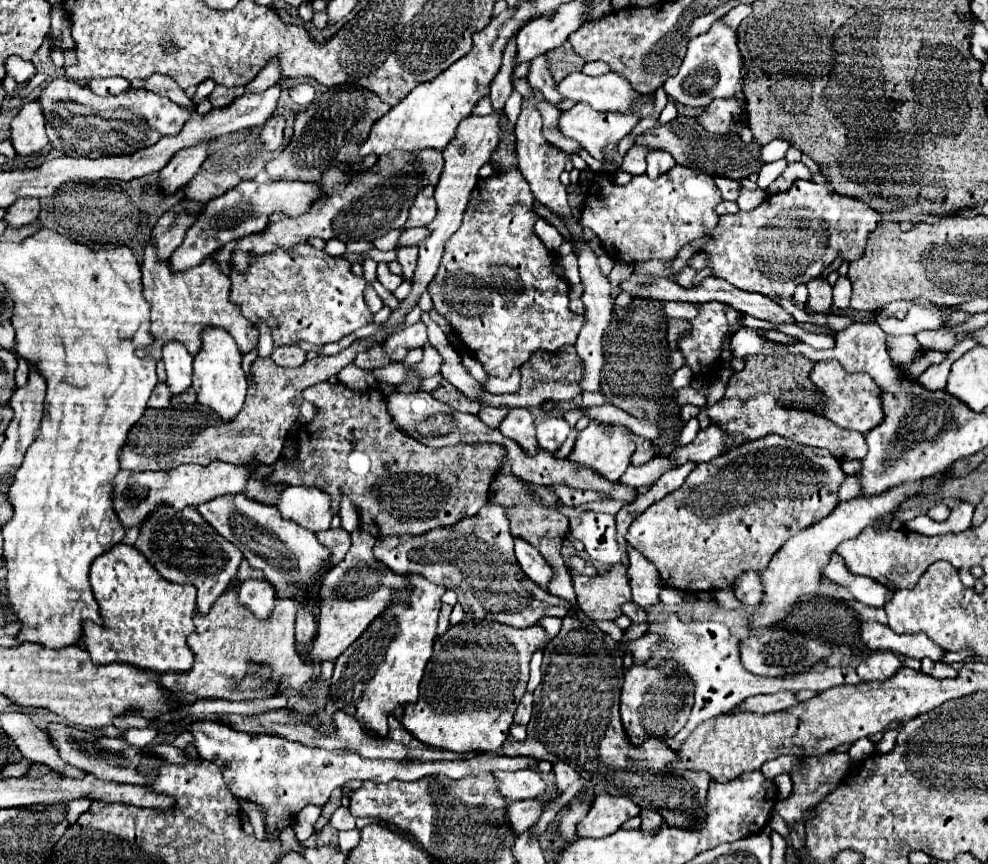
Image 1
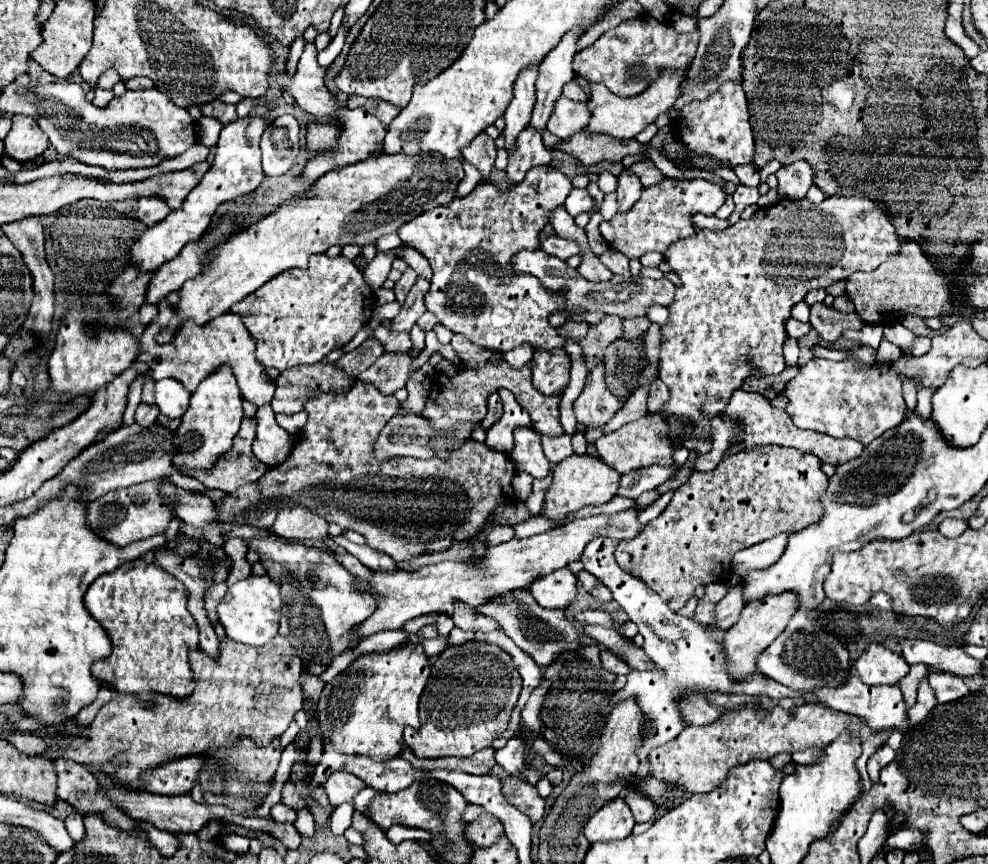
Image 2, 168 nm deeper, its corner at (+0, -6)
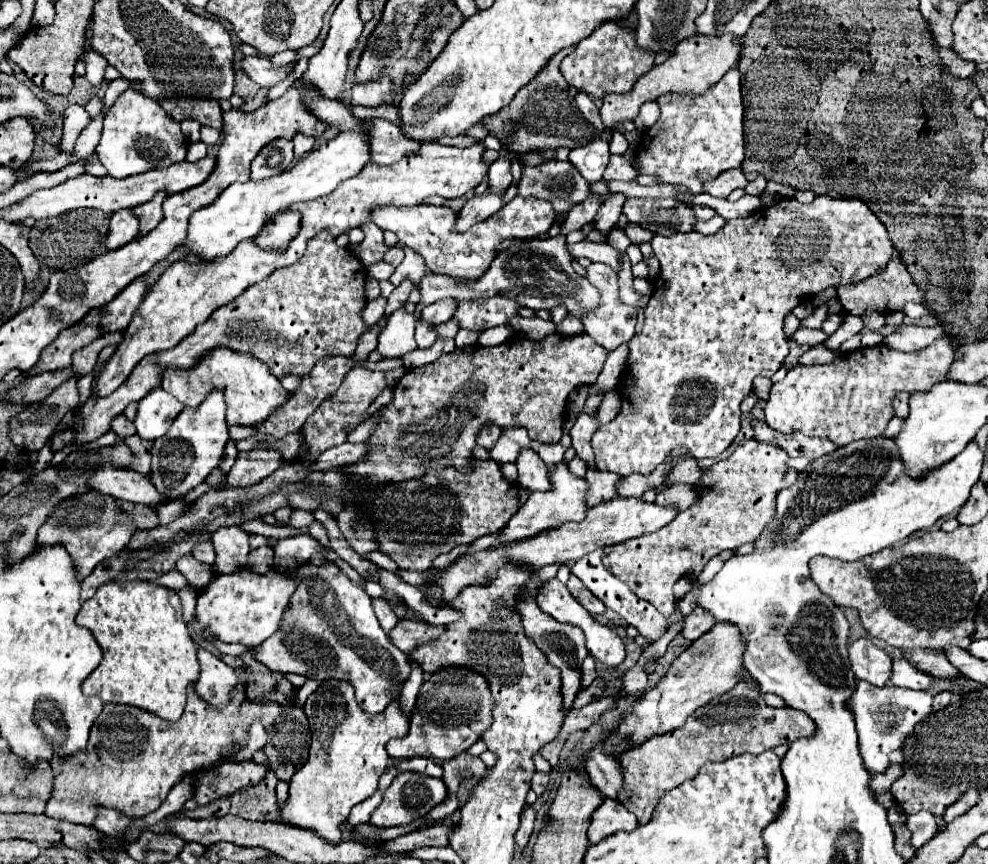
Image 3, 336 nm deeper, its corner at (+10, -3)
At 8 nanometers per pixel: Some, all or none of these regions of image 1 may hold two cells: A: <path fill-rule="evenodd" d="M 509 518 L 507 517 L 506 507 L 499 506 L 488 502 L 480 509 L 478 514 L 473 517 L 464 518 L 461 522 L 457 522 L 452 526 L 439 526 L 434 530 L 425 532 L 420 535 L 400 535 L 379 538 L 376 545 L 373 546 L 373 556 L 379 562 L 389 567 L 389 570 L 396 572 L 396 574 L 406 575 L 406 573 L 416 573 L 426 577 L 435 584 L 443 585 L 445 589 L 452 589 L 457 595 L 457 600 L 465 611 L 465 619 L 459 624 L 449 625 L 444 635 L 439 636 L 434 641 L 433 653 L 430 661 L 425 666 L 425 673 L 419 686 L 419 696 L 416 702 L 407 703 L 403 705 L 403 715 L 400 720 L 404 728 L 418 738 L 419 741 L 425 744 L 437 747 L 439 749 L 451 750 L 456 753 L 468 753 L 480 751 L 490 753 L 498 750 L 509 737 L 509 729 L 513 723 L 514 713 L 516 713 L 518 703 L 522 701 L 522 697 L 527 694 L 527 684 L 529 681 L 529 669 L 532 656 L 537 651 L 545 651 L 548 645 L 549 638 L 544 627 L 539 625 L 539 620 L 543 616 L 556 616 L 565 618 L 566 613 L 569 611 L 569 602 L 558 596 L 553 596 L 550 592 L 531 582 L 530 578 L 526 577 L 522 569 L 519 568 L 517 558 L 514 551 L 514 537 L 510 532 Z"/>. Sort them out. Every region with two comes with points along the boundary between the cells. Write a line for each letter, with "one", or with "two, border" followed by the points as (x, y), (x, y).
A: two, border (465, 619), (495, 620), (515, 627), (527, 627), (538, 623)

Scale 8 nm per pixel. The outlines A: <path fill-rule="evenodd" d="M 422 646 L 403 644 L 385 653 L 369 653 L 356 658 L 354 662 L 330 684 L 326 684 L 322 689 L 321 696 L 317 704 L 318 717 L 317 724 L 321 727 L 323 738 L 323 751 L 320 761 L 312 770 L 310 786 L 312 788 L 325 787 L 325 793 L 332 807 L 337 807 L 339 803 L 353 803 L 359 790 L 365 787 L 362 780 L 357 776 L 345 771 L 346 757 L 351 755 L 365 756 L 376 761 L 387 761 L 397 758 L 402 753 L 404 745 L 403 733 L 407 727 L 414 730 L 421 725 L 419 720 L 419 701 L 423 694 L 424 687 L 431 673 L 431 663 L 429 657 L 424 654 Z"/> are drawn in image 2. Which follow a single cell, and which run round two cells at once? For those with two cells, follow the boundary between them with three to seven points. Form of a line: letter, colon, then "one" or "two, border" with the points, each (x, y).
A: two, border (344, 771), (336, 770), (324, 782), (325, 786)

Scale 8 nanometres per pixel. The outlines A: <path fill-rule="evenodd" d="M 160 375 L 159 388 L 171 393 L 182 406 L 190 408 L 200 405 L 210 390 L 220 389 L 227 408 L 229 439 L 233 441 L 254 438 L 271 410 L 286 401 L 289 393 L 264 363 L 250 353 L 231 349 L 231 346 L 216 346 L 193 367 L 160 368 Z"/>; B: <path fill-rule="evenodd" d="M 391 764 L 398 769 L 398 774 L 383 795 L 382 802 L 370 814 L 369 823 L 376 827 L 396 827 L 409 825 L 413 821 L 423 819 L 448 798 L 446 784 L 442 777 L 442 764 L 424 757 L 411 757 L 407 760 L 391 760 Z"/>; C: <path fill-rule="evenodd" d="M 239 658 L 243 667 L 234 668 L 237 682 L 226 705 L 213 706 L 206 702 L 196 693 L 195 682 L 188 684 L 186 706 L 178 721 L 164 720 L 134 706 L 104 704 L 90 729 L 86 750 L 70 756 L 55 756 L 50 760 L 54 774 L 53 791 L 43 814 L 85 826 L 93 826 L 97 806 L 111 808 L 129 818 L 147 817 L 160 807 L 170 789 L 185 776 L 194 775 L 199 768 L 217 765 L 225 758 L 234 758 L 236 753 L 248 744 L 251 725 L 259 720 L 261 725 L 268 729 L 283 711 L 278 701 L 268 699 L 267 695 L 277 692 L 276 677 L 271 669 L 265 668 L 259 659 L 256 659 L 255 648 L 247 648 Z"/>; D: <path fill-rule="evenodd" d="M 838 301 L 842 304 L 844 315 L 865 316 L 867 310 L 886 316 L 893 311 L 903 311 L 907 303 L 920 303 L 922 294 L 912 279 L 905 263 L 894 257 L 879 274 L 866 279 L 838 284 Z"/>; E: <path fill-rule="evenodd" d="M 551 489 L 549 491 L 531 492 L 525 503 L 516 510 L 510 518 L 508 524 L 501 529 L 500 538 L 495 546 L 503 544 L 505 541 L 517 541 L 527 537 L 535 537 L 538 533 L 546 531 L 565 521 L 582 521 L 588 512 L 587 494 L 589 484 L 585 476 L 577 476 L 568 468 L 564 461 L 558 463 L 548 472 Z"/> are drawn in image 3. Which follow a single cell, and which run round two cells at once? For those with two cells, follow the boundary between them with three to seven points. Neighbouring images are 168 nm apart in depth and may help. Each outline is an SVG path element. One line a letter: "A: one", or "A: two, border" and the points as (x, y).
A: two, border (262, 422), (252, 425), (230, 424), (228, 426)
B: two, border (399, 774), (401, 772), (414, 771), (441, 779)
C: one
D: one
E: one

